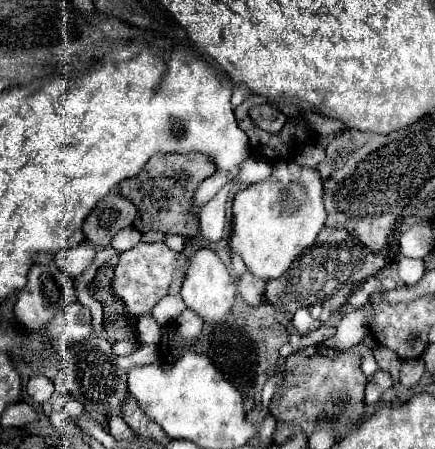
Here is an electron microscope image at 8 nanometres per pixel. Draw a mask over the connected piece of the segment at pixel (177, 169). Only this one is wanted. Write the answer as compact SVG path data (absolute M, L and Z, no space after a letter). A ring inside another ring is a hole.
M199 152L153 156L135 178L127 178L119 184L119 192L137 206L135 228L139 232L159 230L163 234L195 238L199 234L199 220L195 218L197 208L193 204L193 194L205 178L215 174L215 170L217 166L213 160Z

